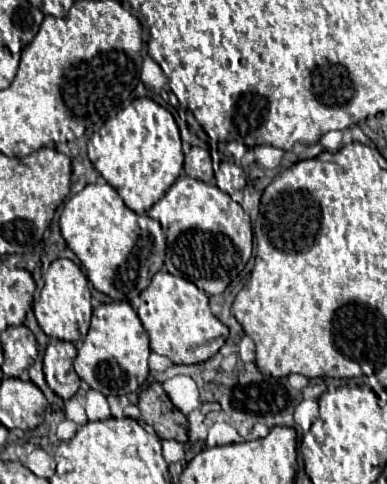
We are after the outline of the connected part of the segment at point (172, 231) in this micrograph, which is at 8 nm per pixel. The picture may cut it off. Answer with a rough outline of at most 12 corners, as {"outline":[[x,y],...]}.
{"outline":[[180,175],[148,215],[168,273],[222,293],[252,255],[250,215]]}

